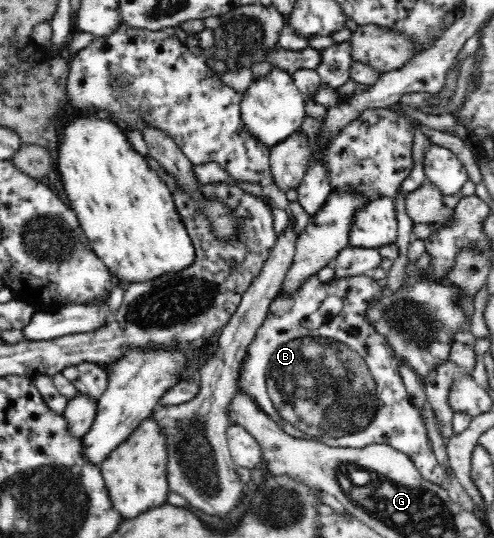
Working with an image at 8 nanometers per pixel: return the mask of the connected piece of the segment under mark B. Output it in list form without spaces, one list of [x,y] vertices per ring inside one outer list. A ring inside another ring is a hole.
[[[317,276],[309,277],[292,294],[292,296],[278,296],[273,299],[269,304],[269,309],[264,318],[264,322],[260,324],[256,334],[254,334],[254,340],[250,342],[248,348],[246,348],[246,354],[242,358],[242,364],[240,364],[240,372],[238,372],[238,386],[236,386],[236,394],[244,392],[246,395],[251,395],[257,402],[257,406],[260,407],[286,434],[293,436],[294,438],[315,439],[318,442],[323,442],[328,446],[338,446],[342,449],[361,449],[368,445],[388,445],[404,454],[409,455],[410,460],[417,466],[418,471],[422,477],[426,480],[437,483],[438,486],[444,487],[444,480],[446,480],[446,474],[444,469],[438,464],[438,460],[432,453],[432,447],[430,441],[426,435],[426,427],[422,422],[422,417],[410,399],[410,395],[404,387],[404,382],[400,378],[398,372],[398,359],[395,350],[391,348],[391,345],[387,344],[386,337],[383,334],[377,332],[374,325],[367,320],[367,303],[371,302],[371,299],[378,299],[382,294],[382,285],[377,282],[377,279],[372,277],[352,276],[349,278],[333,278],[328,283],[321,282]],[[328,296],[336,296],[340,298],[340,304],[336,308],[336,314],[326,314],[322,310],[324,302]],[[352,328],[358,328],[360,333],[357,336],[350,335]]]

